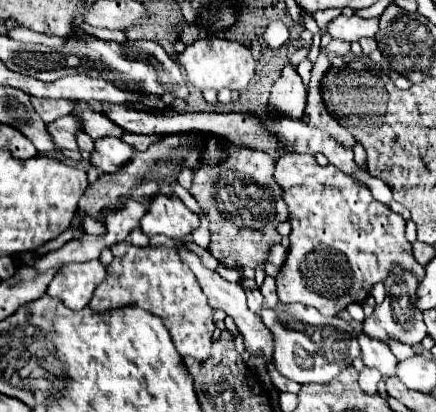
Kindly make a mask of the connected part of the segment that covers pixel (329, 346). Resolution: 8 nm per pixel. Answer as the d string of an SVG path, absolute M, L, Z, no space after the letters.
M284 305L260 313L274 339L276 369L296 383L330 383L342 369L360 359L360 345L354 329L340 317L326 317L314 307Z

